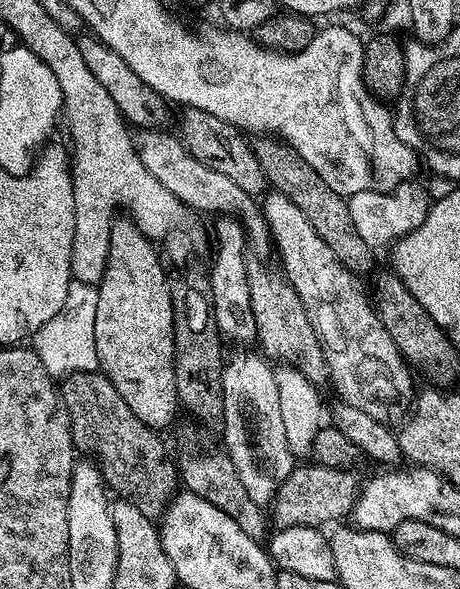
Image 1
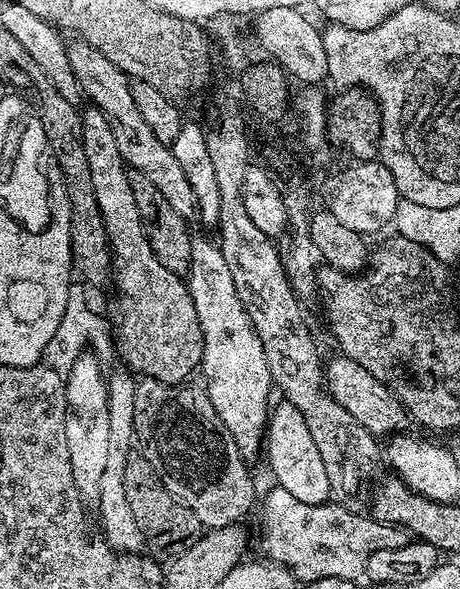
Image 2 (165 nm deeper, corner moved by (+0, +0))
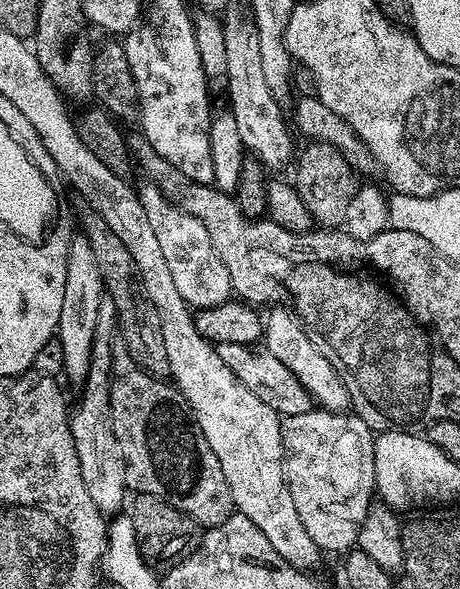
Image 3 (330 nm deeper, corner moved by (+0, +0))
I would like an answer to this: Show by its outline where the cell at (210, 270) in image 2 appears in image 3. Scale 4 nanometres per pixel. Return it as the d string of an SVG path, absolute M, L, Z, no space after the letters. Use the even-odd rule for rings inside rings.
M146 182L137 189L139 201L161 244L169 271L177 284L178 294L190 308L199 310L222 305L233 295L230 274L220 255L212 245L208 230L199 219L184 213L171 203L153 182Z

